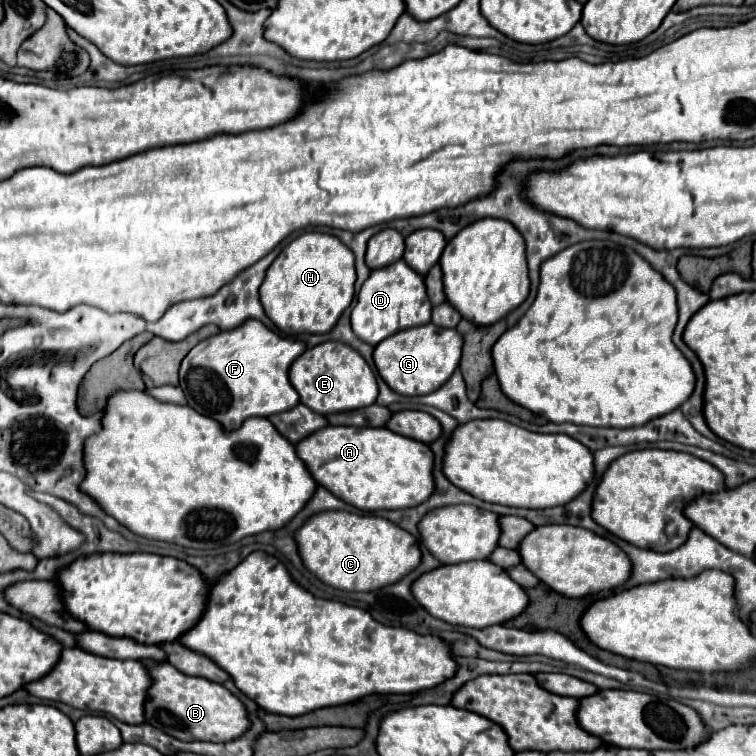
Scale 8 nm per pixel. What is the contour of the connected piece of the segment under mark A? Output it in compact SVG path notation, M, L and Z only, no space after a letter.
M328 426L320 432L308 436L308 440L296 446L298 456L306 464L312 478L330 490L336 498L346 504L356 506L364 512L376 510L400 510L422 504L432 494L432 458L434 454L426 444L420 444L412 438L390 432L388 428L356 428L356 426Z

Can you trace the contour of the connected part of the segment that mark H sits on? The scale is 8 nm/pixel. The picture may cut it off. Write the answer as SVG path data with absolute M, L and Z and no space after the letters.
M306 232L292 240L272 262L260 286L266 316L286 334L324 334L334 328L354 298L354 256L336 236Z

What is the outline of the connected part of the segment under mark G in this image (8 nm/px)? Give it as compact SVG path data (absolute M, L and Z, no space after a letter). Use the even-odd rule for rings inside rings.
M432 322L408 330L400 330L374 348L374 364L382 380L398 394L418 396L440 388L458 368L462 352L462 336L454 328L438 328Z

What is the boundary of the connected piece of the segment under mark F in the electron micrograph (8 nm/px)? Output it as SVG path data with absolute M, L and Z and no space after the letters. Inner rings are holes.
M246 320L240 328L234 328L232 332L220 332L198 342L186 354L180 366L180 388L186 394L188 406L192 406L196 412L204 416L218 420L226 430L236 430L246 418L270 416L284 410L292 410L300 402L298 392L292 388L288 380L288 368L304 350L304 342L282 338L258 320Z

